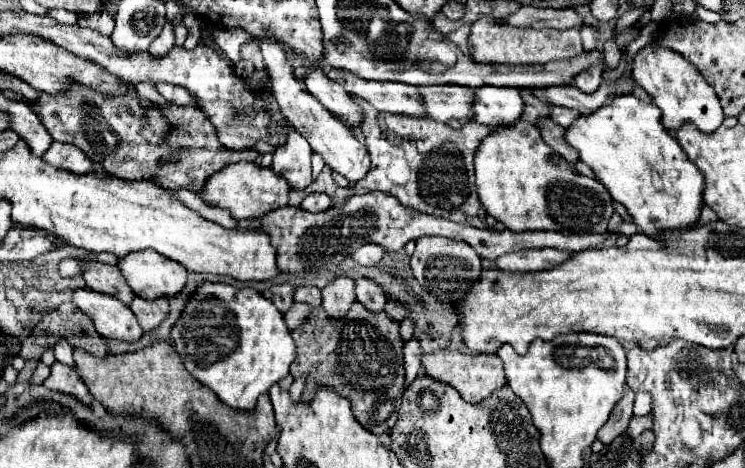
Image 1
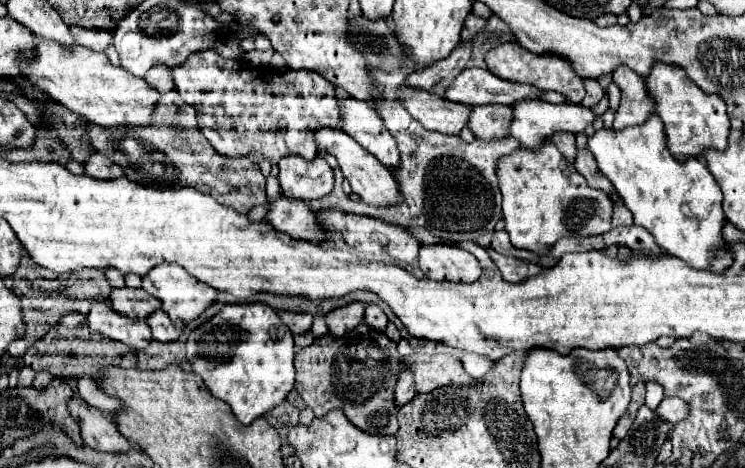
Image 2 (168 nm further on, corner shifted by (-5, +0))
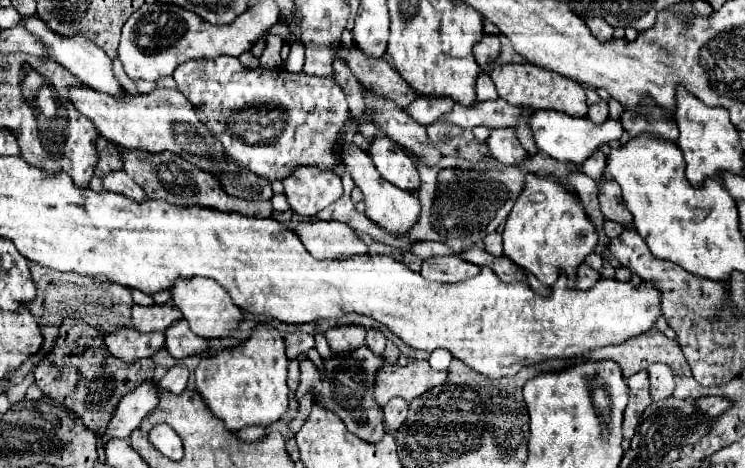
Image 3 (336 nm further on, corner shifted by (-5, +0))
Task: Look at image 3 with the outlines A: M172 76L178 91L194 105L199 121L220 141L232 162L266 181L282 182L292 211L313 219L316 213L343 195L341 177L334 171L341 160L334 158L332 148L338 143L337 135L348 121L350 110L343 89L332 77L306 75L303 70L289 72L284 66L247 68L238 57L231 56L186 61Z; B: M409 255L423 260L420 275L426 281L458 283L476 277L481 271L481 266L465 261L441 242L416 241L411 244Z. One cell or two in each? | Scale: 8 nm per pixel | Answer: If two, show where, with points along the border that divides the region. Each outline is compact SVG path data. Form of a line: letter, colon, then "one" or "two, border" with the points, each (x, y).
A: two, border (333, 170), (311, 167), (309, 165), (302, 166), (298, 167), (281, 181)
B: two, border (453, 254), (431, 256), (423, 260)

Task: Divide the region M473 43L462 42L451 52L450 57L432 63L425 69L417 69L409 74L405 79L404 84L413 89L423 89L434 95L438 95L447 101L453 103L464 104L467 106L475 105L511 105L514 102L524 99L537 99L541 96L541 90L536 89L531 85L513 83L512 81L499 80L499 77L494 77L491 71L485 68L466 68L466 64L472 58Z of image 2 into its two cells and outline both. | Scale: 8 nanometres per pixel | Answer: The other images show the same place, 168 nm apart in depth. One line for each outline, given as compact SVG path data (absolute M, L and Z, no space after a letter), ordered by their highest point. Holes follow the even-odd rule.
M462 42L451 52L450 57L432 63L425 69L417 69L409 74L404 84L413 89L423 89L444 98L445 91L455 77L466 69L466 64L472 58L473 43Z
M466 68L447 87L444 99L467 106L511 105L524 99L537 99L541 90L531 85L499 80L485 68Z

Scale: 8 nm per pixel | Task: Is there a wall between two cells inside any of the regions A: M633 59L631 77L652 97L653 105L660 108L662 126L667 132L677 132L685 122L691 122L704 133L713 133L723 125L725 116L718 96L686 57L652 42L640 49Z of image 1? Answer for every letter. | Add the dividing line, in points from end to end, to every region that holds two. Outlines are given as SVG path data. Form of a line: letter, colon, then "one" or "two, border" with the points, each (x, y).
A: one

